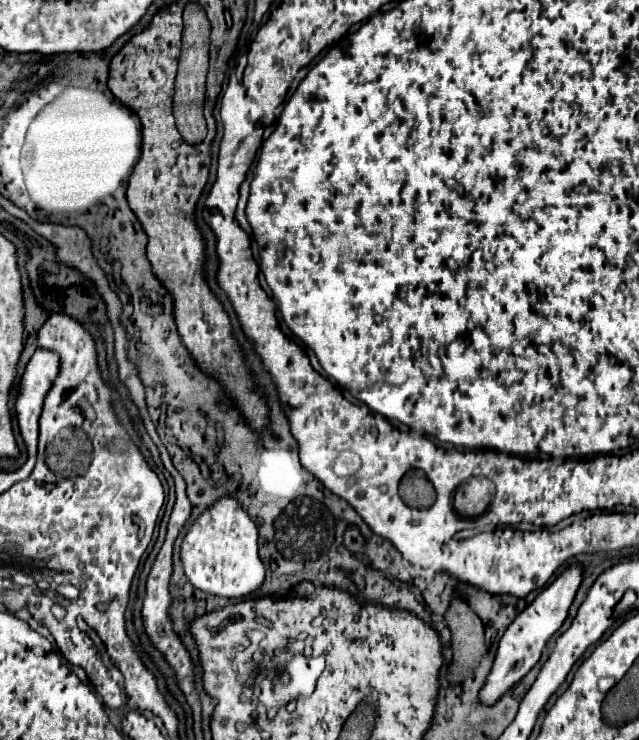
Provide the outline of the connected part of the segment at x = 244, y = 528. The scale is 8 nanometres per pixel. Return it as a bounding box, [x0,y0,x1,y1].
[182,496,266,598]

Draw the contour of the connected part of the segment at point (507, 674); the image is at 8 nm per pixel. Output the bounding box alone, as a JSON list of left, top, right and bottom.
[478,566,582,706]

